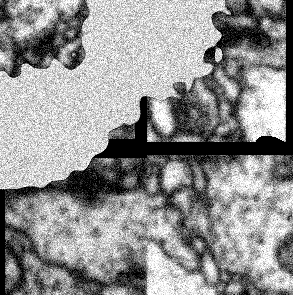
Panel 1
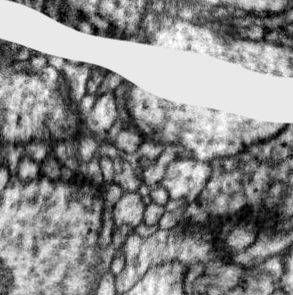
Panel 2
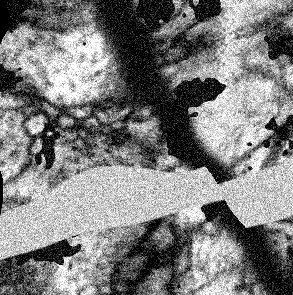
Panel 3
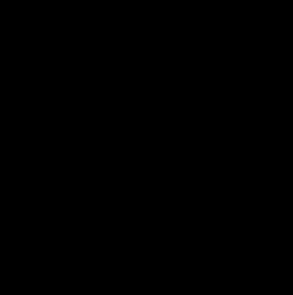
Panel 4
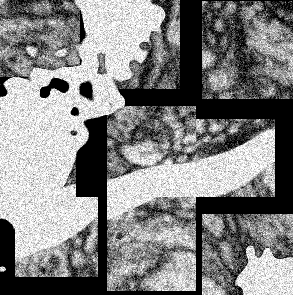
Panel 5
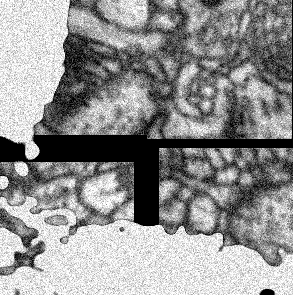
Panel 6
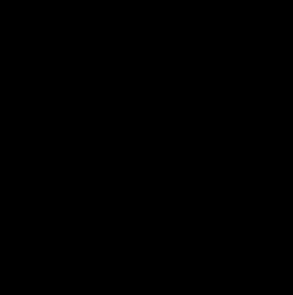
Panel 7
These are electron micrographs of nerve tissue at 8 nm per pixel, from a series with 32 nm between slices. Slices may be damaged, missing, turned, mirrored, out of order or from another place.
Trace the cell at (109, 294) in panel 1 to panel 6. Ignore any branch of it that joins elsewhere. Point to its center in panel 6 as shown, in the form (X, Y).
(103, 192)

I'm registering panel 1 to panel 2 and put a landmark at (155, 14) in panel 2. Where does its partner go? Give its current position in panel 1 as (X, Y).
(0, 28)

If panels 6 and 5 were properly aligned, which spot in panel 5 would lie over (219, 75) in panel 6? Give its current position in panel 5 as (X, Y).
(229, 9)

